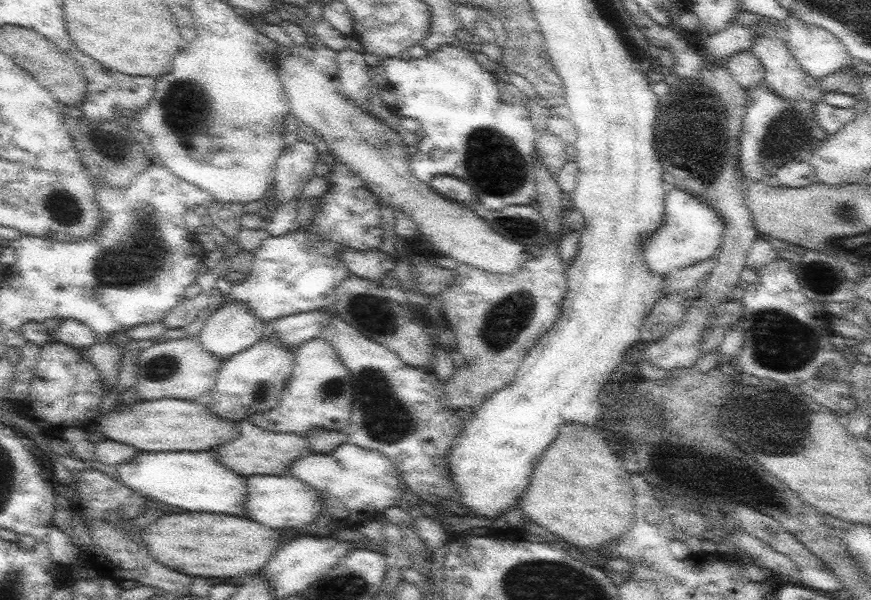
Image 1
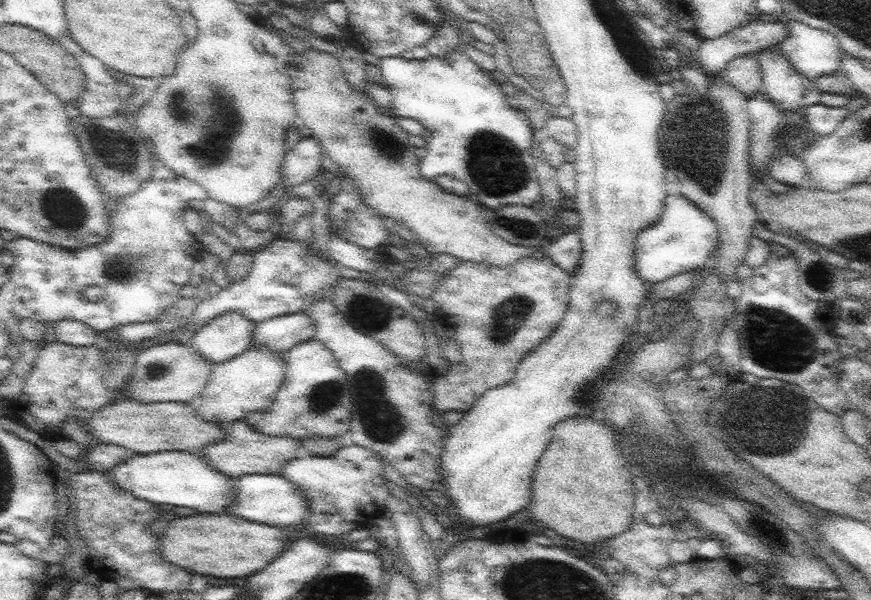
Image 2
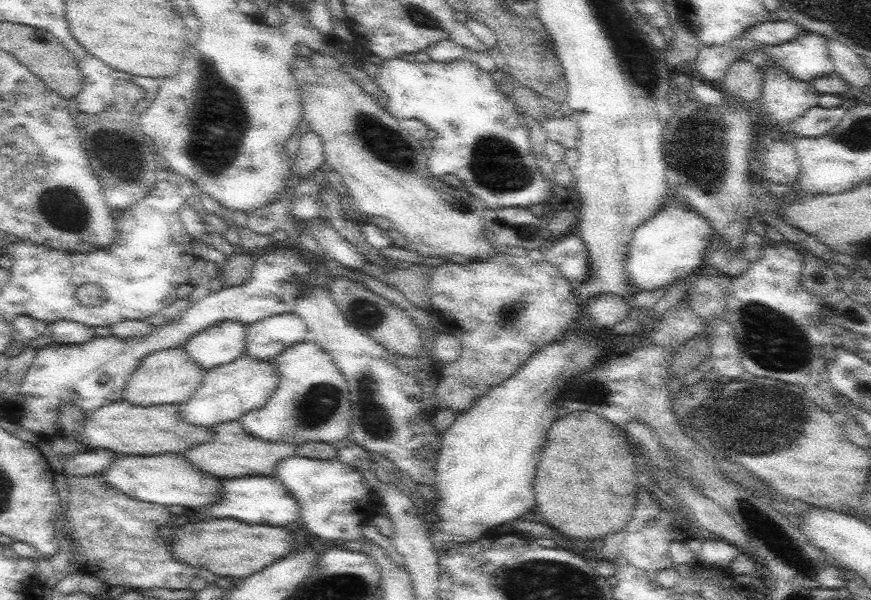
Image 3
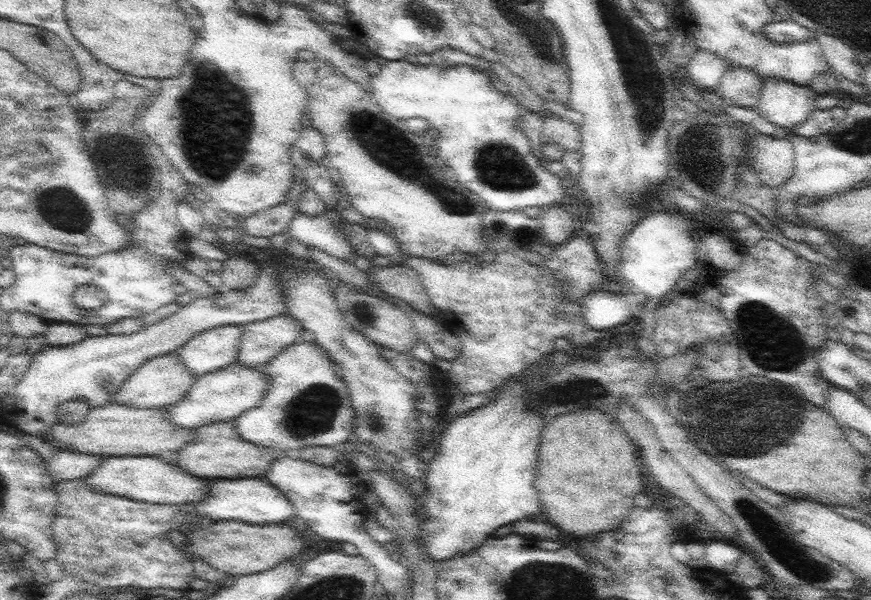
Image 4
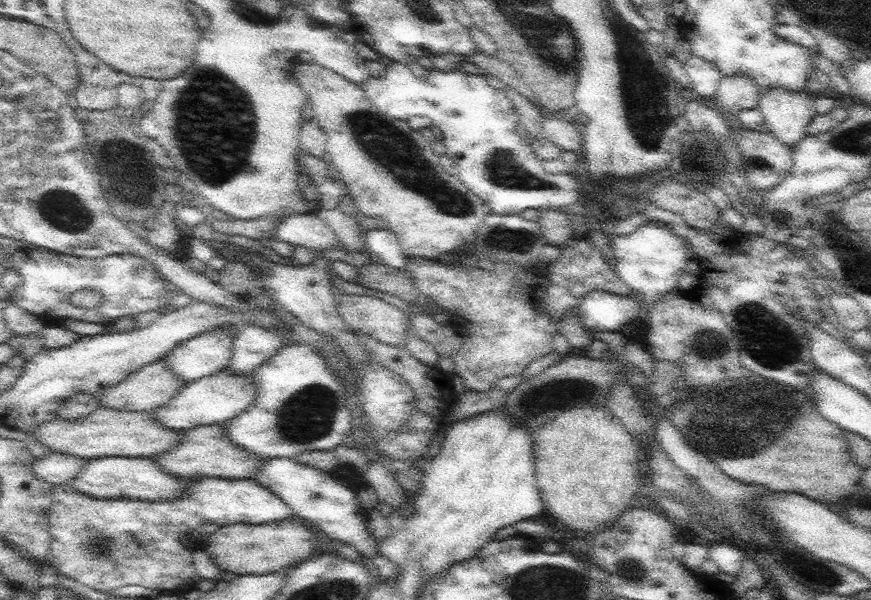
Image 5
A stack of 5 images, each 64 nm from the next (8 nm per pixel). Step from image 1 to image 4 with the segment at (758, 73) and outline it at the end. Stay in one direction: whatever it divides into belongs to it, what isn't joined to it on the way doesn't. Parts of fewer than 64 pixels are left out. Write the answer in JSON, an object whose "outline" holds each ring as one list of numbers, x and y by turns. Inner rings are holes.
{"outline":[[729,68,715,92,725,100,725,106,757,108,761,100,761,78,749,68]]}

